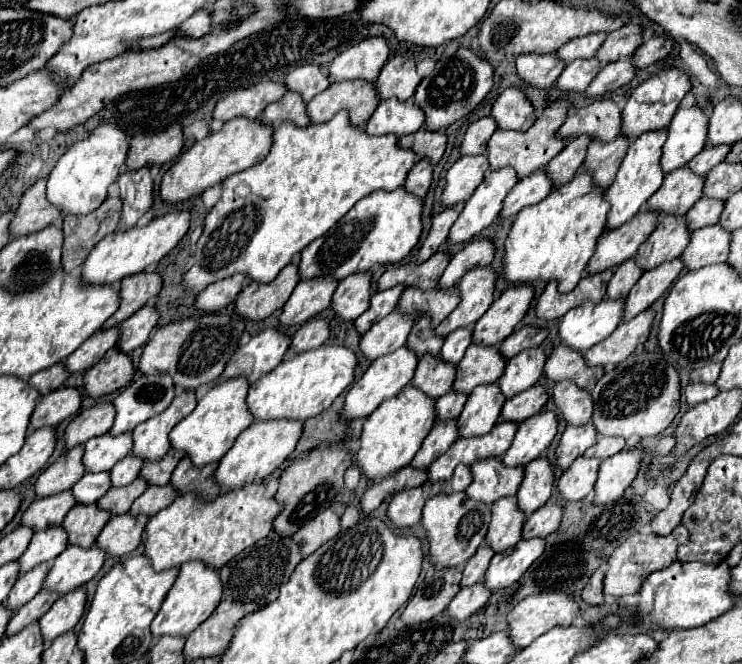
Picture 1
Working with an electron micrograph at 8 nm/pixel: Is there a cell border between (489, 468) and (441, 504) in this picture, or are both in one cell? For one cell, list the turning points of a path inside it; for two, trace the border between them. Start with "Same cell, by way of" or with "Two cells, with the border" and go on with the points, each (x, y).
Two cells, with the border (465, 492), (470, 499), (491, 506)

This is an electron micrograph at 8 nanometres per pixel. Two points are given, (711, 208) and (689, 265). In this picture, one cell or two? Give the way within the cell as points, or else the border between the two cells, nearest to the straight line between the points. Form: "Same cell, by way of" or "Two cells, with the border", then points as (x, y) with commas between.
Two cells, with the border (690, 232), (702, 229), (702, 227), (709, 227), (710, 225), (718, 224)

